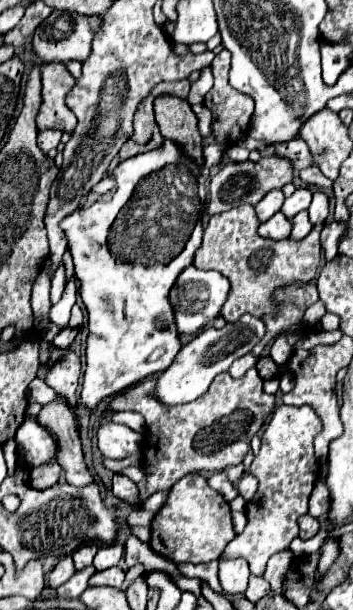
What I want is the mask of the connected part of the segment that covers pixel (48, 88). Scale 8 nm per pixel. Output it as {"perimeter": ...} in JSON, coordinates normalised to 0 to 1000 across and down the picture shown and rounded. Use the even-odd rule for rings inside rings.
{"perimeter":[[[133,102],[116,108],[122,167],[105,187],[105,210],[167,210],[173,216],[201,216],[212,210],[212,187],[184,170],[184,154],[207,134],[212,128],[190,118],[184,105]]]}

